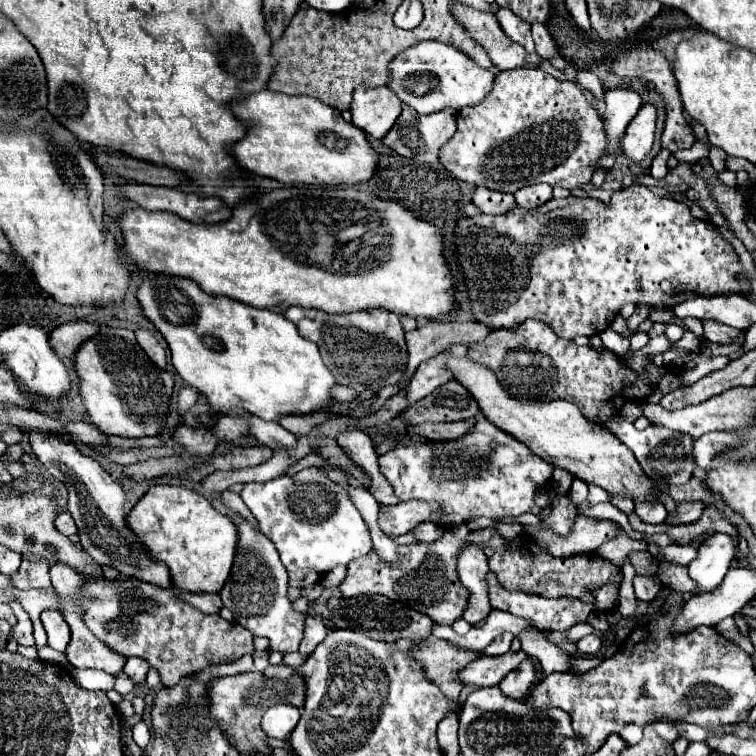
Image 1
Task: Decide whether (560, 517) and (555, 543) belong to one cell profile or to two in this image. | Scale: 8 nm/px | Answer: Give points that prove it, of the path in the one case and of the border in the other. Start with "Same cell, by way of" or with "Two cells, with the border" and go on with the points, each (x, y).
Two cells, with the border (538, 527), (552, 527), (554, 531), (557, 531), (557, 534), (567, 535), (570, 532), (570, 527), (573, 527), (574, 519), (579, 515)

